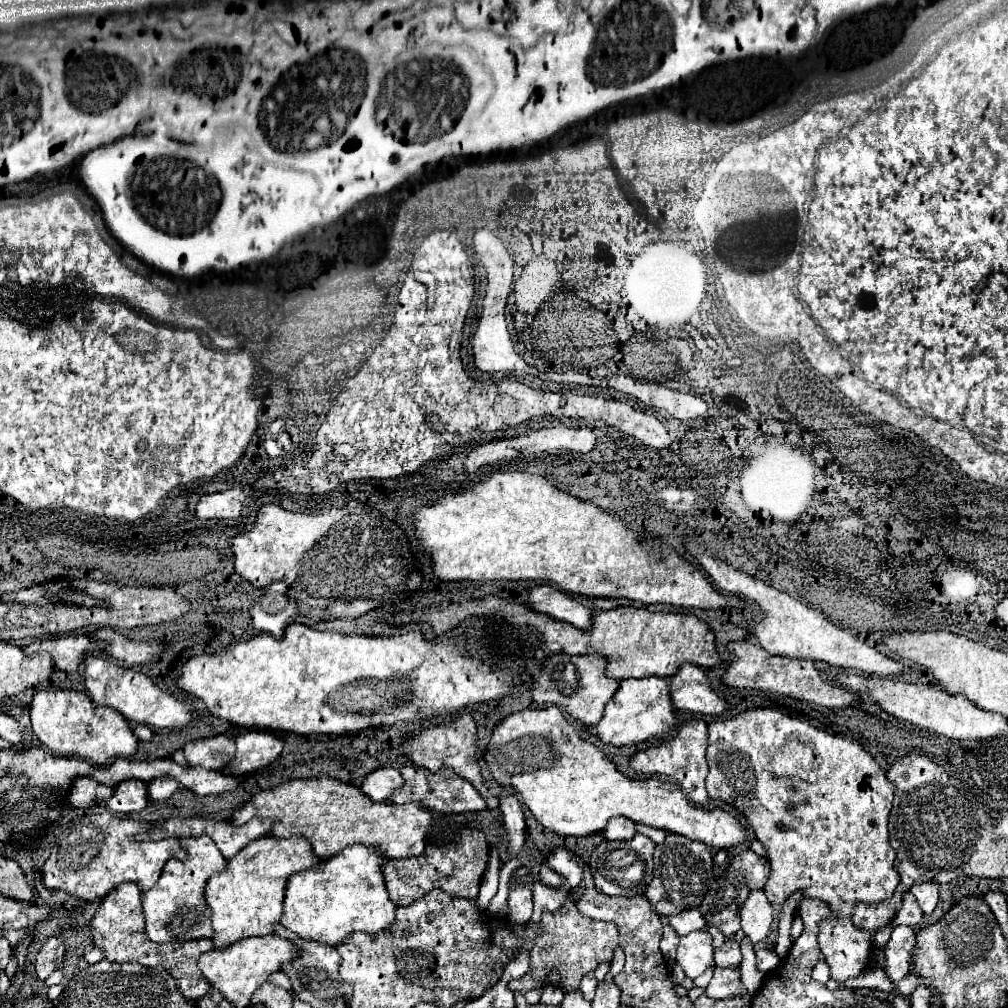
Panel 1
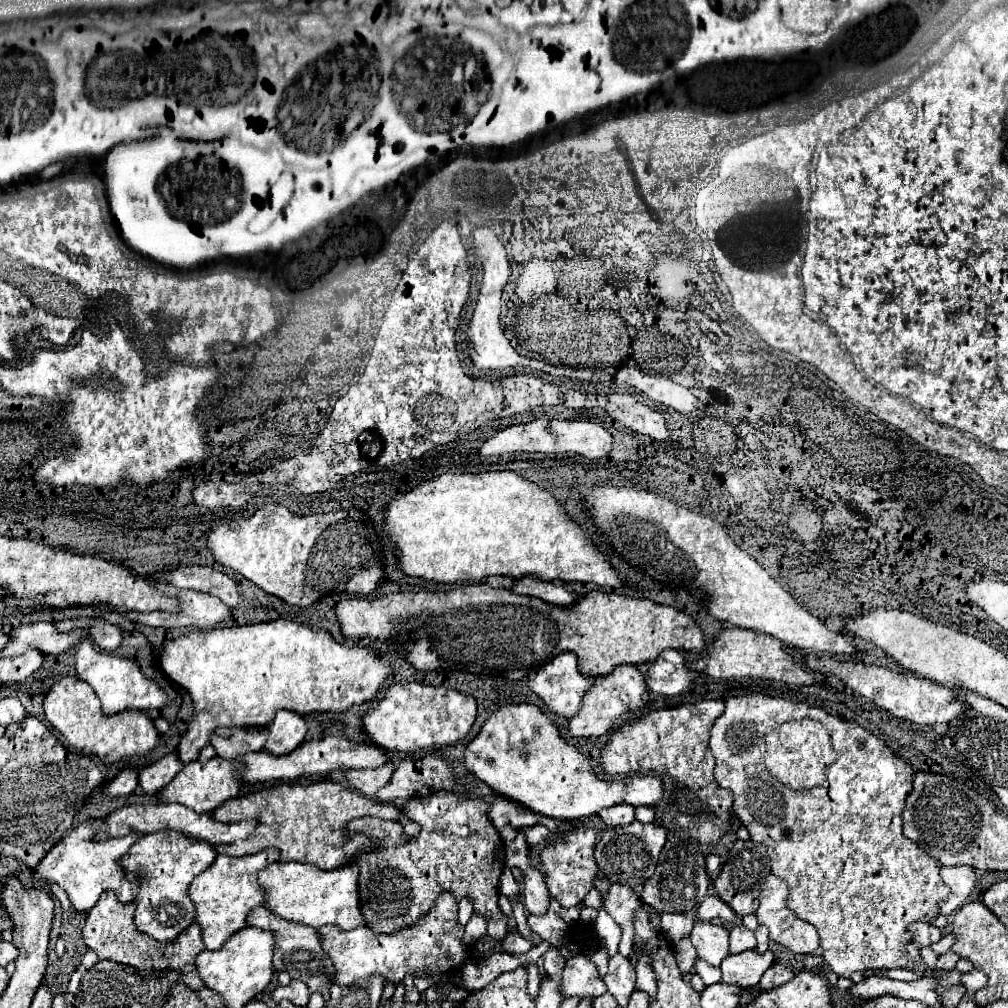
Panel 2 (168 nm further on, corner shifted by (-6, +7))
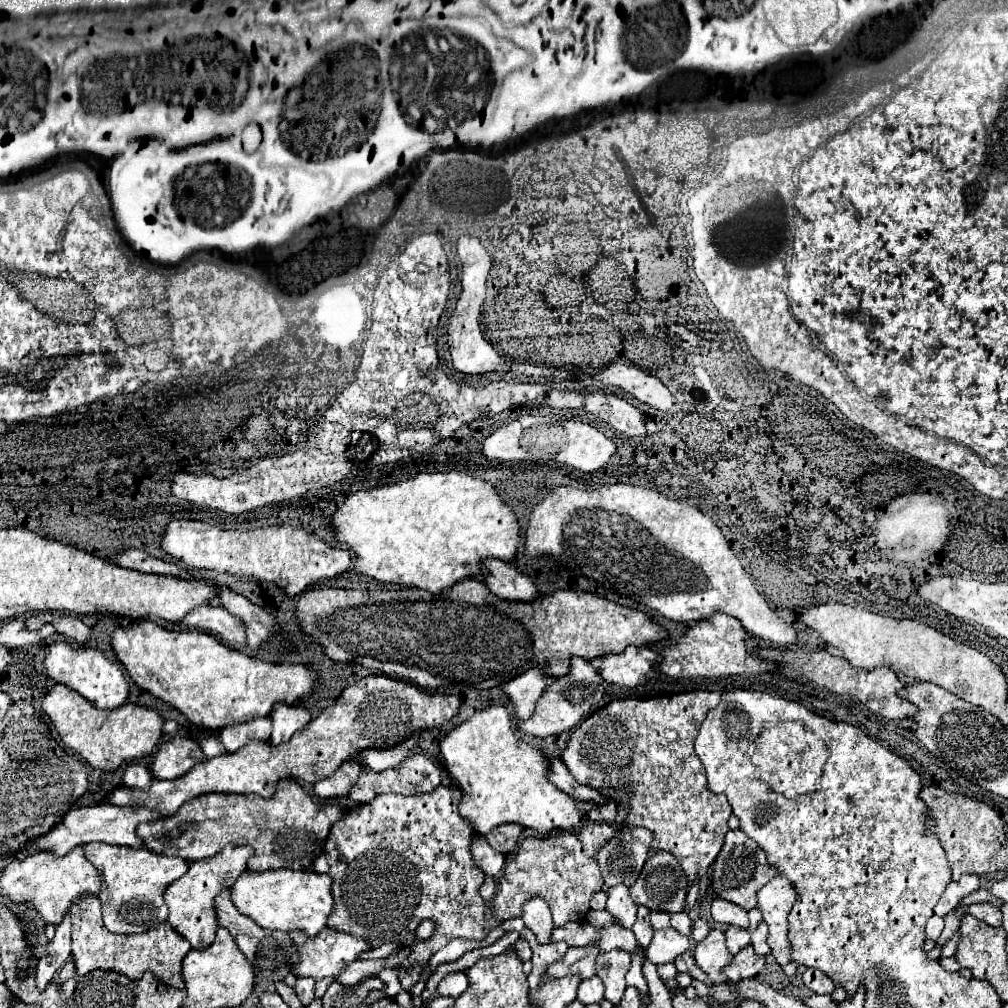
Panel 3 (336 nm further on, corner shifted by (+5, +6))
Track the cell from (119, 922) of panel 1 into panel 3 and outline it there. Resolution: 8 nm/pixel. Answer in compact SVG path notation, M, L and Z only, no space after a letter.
M85 893L73 909L69 909L71 921L73 921L73 963L77 969L77 975L83 977L95 969L111 969L121 975L127 975L131 979L141 979L143 973L155 973L155 977L169 987L183 989L183 975L181 975L181 963L185 955L189 953L191 945L185 937L177 935L167 923L161 923L155 927L155 935L113 935L105 929L101 919L101 901Z

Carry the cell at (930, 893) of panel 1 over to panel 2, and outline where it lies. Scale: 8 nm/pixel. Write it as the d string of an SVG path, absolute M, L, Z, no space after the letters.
M944 866L940 870L940 876L942 876L944 884L950 888L948 898L940 900L940 904L938 904L940 914L946 916L946 914L952 914L954 910L958 910L966 902L968 894L974 888L976 878L974 878L974 870L968 866L952 866L952 868Z

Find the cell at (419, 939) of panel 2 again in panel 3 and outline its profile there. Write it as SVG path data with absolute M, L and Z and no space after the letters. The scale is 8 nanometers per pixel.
M325 927L315 937L305 937L303 933L289 933L289 937L297 945L297 957L299 957L299 963L289 965L291 973L295 973L297 977L309 977L311 975L315 981L321 981L325 977L339 977L343 973L343 969L349 963L353 963L361 951L369 949L369 943L365 939L357 939L349 933L335 931L329 927Z

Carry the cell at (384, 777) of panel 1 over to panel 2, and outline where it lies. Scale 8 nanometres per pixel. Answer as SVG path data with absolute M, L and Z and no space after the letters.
M388 762L380 768L362 768L362 770L348 770L346 778L350 782L350 786L358 788L360 792L364 792L366 796L374 798L376 792L380 788L384 788L384 784L388 784L388 780L392 778L392 774L396 772L394 762Z

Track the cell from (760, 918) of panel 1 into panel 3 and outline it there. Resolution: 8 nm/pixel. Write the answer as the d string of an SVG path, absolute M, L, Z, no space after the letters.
M777 875L757 893L757 907L763 913L763 921L769 925L769 947L775 961L783 967L789 963L789 939L787 939L787 915L795 903L795 889L787 877Z

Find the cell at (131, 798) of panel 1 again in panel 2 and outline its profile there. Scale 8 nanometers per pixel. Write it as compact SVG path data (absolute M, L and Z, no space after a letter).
M176 752L166 754L164 758L160 758L158 762L142 768L138 772L138 784L142 788L144 794L154 796L156 792L160 792L178 772L182 770L182 762L178 760Z

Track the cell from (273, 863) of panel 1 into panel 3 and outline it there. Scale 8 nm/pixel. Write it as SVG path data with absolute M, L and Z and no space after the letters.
M225 845L213 857L189 863L187 873L167 885L163 893L165 905L169 909L167 923L179 935L183 935L193 949L205 949L213 943L213 937L217 931L217 915L215 915L213 899L221 889L231 887L237 881L237 877L245 871L249 855L253 855L253 849L249 845Z

